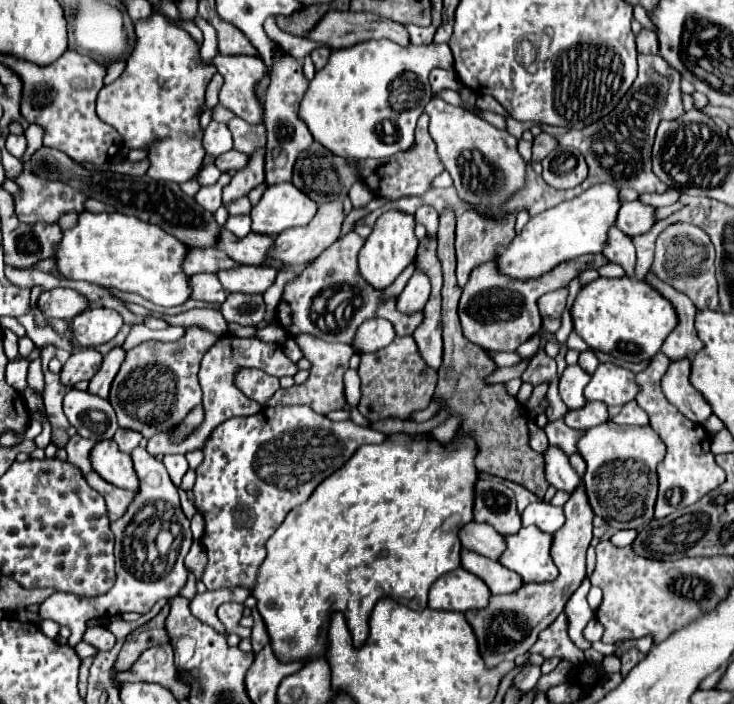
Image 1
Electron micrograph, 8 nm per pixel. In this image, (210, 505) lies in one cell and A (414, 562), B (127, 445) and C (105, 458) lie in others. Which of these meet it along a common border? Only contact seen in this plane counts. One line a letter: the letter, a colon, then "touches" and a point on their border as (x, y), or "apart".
A: touches (304, 503)
B: apart
C: apart

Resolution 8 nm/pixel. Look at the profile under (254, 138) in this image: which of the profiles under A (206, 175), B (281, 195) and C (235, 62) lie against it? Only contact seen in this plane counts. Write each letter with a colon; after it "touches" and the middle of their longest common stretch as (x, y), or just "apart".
A: apart
B: apart
C: touches (248, 122)

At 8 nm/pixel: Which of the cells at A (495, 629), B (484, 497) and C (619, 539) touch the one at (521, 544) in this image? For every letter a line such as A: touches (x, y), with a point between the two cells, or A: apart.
A: touches (552, 562)
B: touches (514, 534)
C: apart

